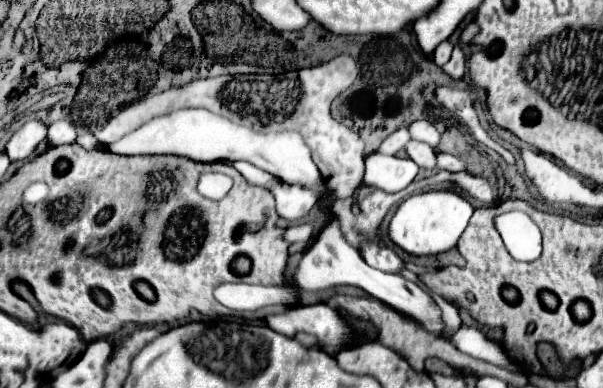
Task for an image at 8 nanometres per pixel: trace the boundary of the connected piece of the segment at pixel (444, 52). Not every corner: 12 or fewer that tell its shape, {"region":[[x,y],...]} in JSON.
{"region":[[440,43],[434,53],[432,61],[438,67],[450,59],[452,43]]}

